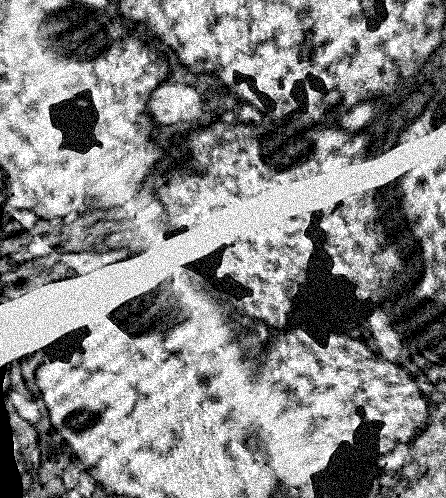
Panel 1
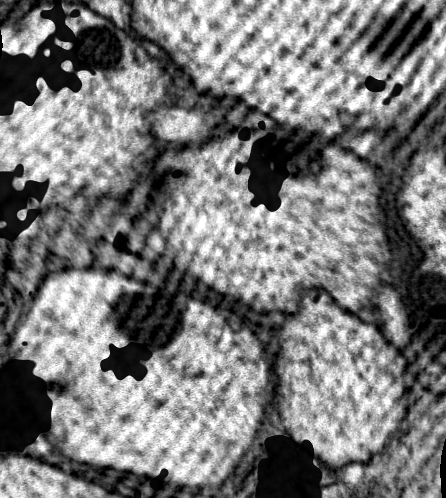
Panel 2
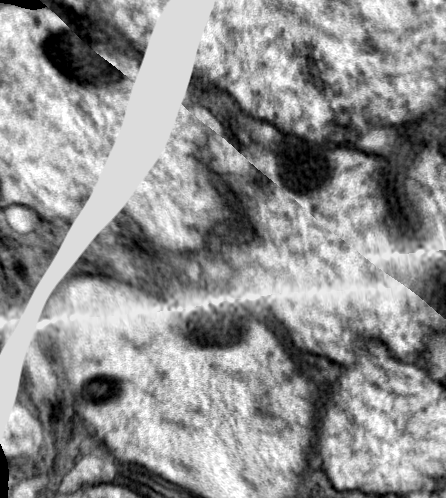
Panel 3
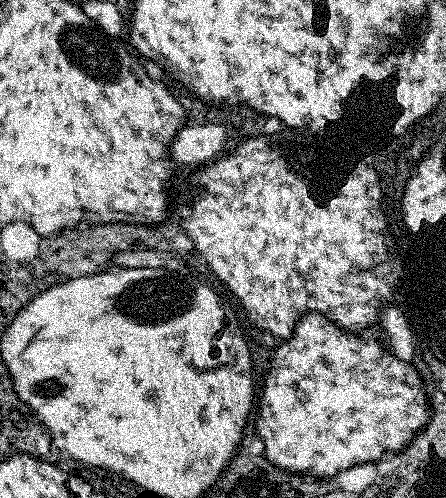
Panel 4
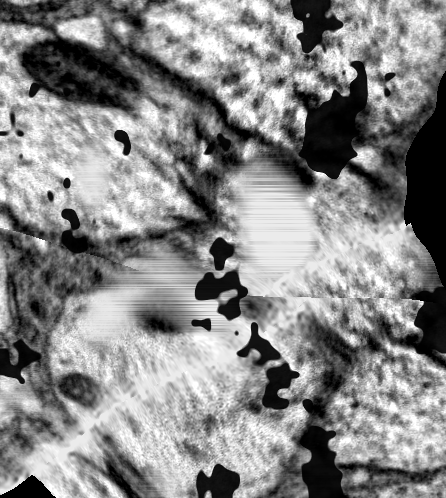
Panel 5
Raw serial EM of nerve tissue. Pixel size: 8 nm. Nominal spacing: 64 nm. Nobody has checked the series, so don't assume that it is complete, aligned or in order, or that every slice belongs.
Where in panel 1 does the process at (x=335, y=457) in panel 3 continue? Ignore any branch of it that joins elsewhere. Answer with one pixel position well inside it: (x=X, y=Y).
(x=329, y=406)

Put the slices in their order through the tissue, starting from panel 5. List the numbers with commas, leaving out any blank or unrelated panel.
5, 3, 1, 4, 2

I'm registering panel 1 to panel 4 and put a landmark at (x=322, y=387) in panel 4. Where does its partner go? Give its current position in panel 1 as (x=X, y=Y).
(x=309, y=384)

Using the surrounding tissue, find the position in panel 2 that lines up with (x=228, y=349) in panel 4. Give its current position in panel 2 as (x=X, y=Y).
(x=237, y=346)

